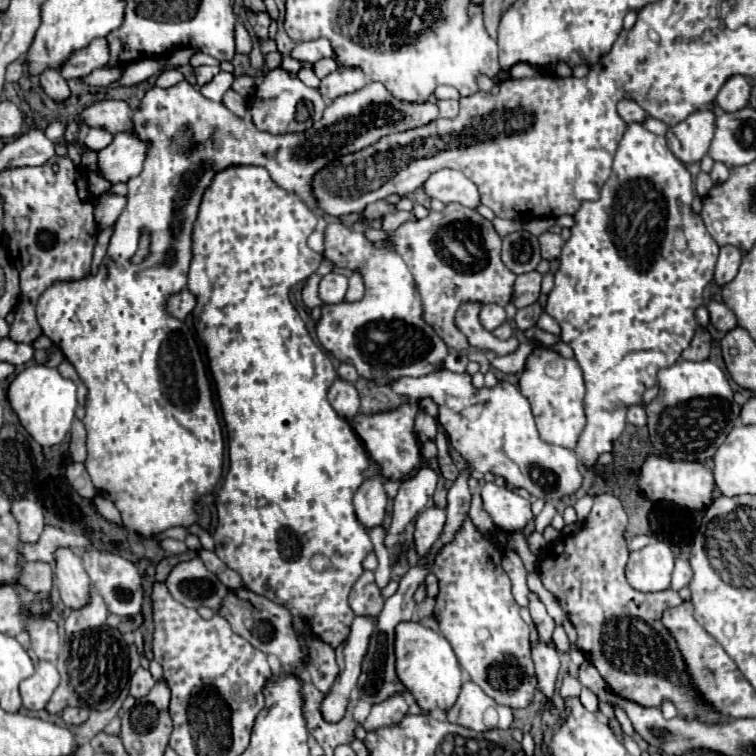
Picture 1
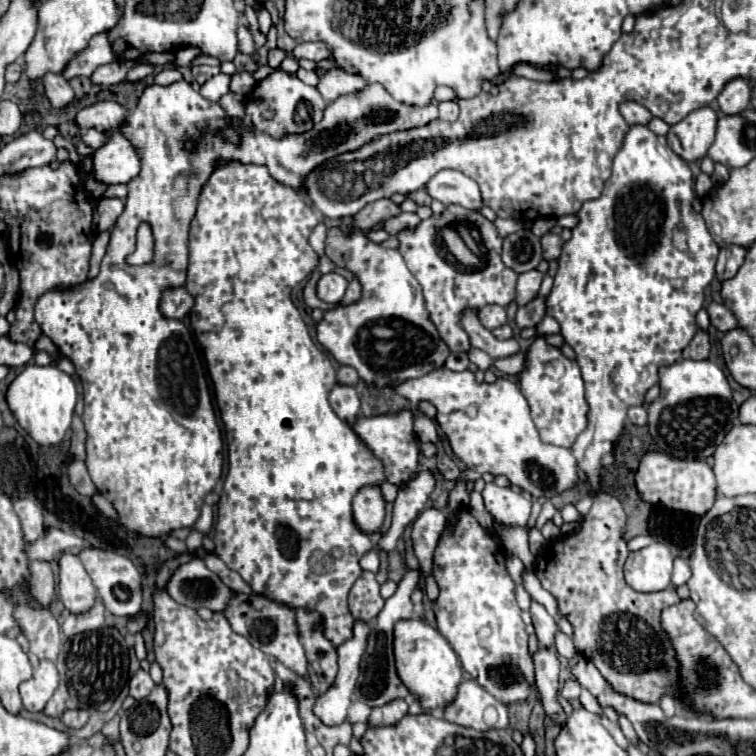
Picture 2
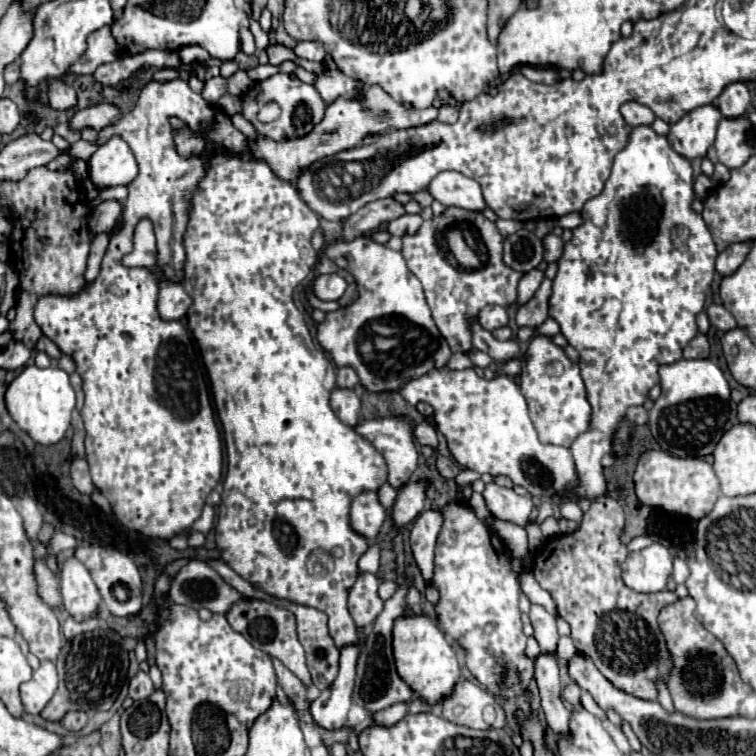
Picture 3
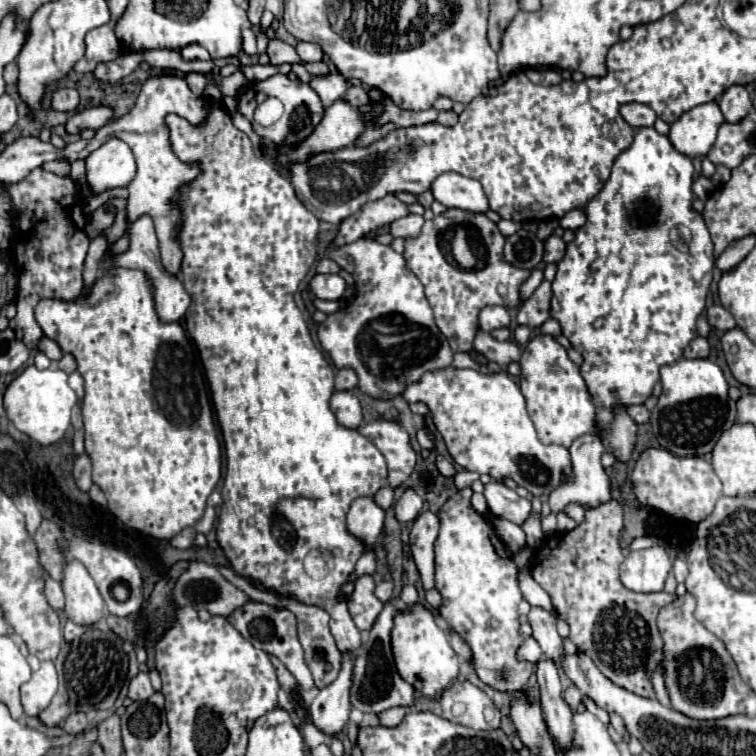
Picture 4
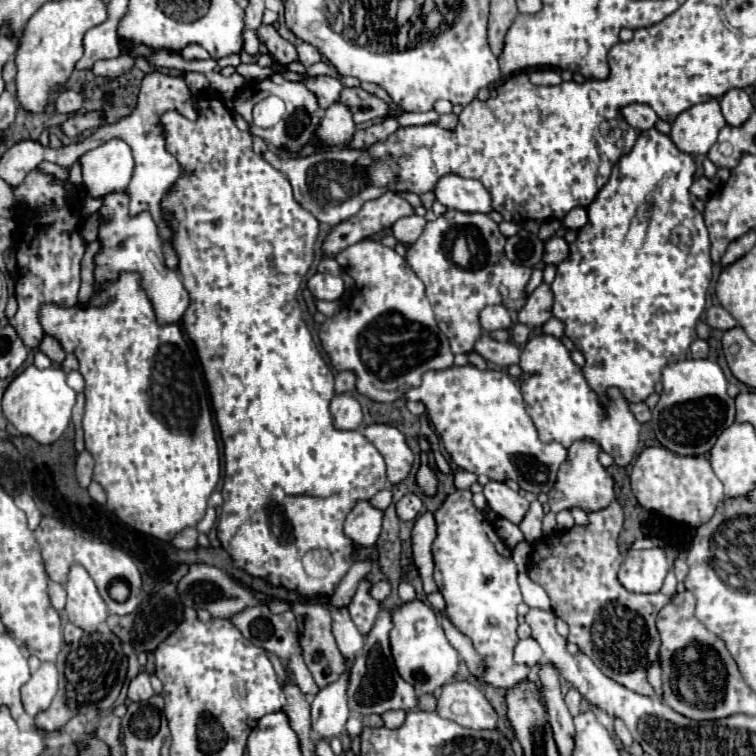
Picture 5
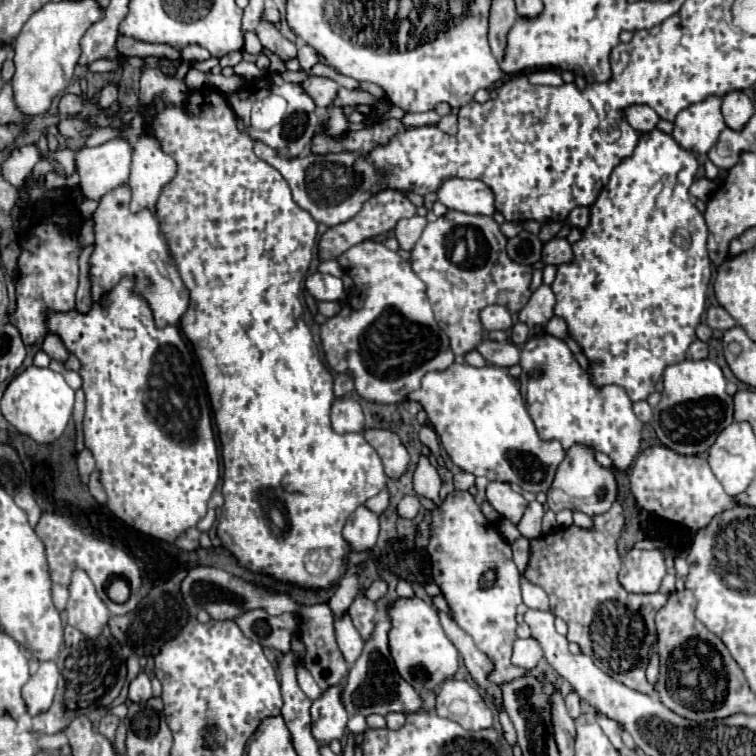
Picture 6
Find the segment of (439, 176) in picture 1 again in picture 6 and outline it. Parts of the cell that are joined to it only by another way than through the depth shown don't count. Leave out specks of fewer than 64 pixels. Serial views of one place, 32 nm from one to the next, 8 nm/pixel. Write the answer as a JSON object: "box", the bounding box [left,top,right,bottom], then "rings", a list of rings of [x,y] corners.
{"box":[438,178,496,216],"rings":[[[450,178],[438,190],[438,200],[450,210],[492,216],[496,212],[494,192],[482,180]]]}

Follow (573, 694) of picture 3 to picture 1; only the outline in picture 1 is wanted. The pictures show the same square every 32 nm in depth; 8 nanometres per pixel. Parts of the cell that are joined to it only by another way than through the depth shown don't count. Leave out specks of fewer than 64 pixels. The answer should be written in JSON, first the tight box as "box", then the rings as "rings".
{"box":[560,676,582,698],"rings":[[[566,676],[566,678],[562,680],[560,694],[562,694],[562,698],[574,698],[574,696],[580,694],[580,688],[582,688],[582,684],[578,682],[576,676]]]}

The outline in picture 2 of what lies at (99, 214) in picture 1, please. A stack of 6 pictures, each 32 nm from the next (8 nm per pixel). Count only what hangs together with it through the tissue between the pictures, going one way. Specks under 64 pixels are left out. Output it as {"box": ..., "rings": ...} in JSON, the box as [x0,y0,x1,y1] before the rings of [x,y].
{"box":[94,198,124,232],"rings":[[[102,198],[96,202],[94,206],[94,230],[96,232],[104,232],[104,230],[112,230],[118,216],[124,210],[124,202],[120,198]]]}

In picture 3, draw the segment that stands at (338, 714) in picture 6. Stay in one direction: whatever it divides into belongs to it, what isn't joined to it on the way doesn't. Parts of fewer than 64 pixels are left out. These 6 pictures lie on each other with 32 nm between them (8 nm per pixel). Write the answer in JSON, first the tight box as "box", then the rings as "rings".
{"box":[310,642,362,728],"rings":[[[362,642],[356,646],[344,646],[340,650],[340,672],[338,678],[320,692],[320,696],[310,704],[310,714],[314,716],[316,724],[322,724],[322,728],[344,728],[346,716],[352,704],[352,688],[356,678],[356,662],[360,654]]]}

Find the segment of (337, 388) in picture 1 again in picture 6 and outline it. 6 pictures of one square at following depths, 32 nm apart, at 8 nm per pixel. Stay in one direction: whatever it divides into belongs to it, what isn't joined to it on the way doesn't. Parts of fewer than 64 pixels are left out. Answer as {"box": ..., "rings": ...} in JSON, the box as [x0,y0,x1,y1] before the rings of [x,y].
{"box":[332,398,364,434],"rings":[[[336,398],[332,404],[332,428],[338,434],[362,432],[364,430],[362,406],[354,398]]]}

